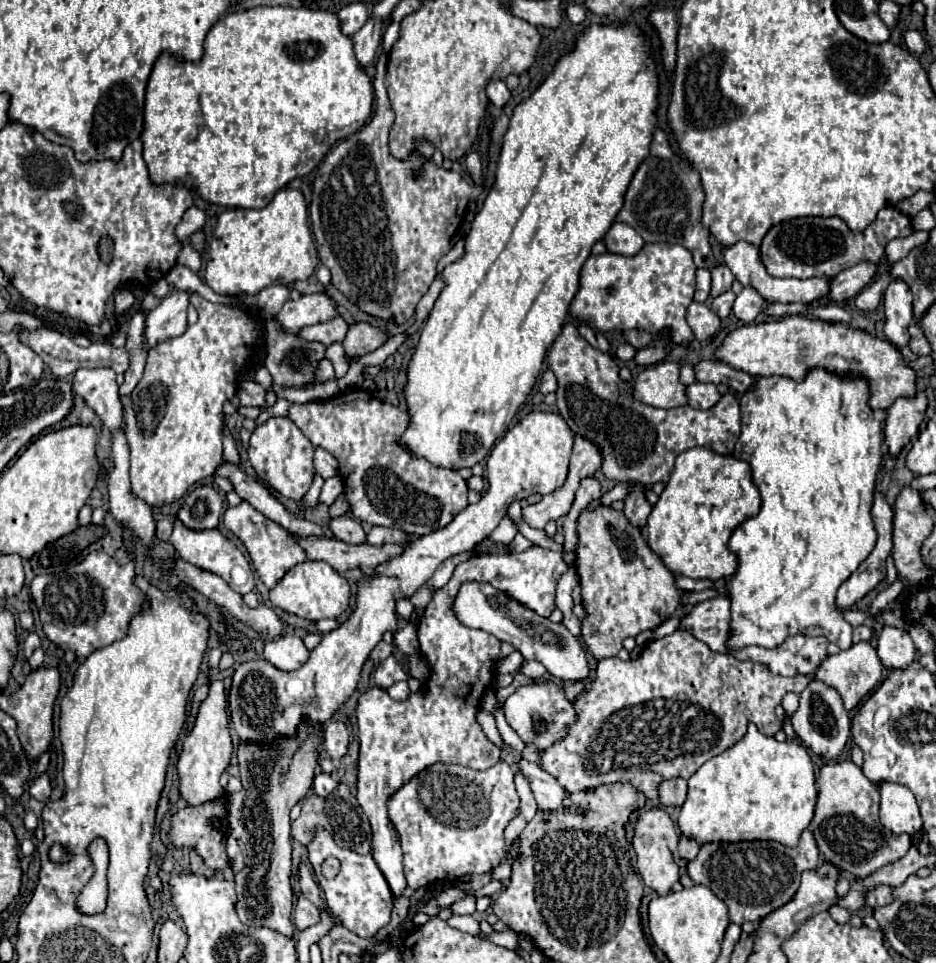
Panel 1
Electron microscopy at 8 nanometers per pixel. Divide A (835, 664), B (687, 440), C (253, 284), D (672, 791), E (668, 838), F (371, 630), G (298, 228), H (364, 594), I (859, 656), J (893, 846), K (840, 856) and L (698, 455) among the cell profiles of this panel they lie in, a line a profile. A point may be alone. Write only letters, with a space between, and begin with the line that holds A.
A I
B
C G
D
E
F H
J K
L

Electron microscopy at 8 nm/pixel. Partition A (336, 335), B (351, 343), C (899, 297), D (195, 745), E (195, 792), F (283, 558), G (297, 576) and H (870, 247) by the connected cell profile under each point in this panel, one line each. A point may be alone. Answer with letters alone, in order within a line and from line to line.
A
B
C
D E
F
G
H

